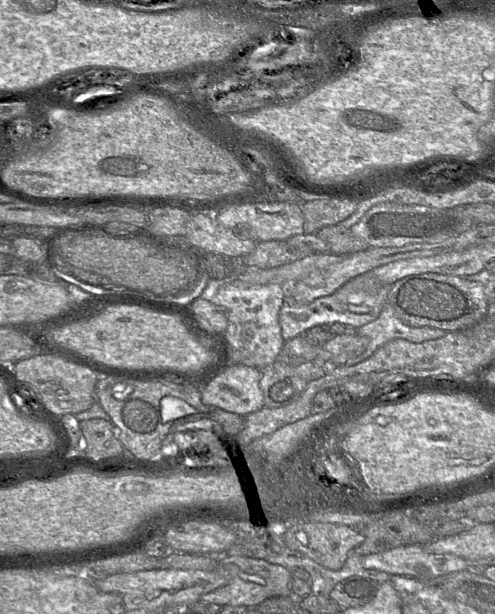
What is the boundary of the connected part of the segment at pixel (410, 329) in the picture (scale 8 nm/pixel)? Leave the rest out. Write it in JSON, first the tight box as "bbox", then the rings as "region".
{"bbox":[352,296,447,365],"region":[[[387,296],[387,302],[385,303],[380,315],[372,322],[369,322],[365,324],[364,326],[360,327],[357,329],[357,334],[359,336],[364,336],[369,338],[369,345],[367,349],[364,351],[362,355],[359,357],[355,358],[352,361],[352,365],[356,365],[358,363],[361,363],[368,359],[370,356],[372,356],[380,347],[382,347],[384,344],[387,342],[394,340],[394,339],[405,339],[407,341],[413,342],[413,343],[422,343],[428,340],[434,340],[438,338],[442,338],[447,334],[447,331],[441,330],[438,328],[432,328],[432,327],[414,327],[414,326],[409,326],[405,323],[403,323],[396,315],[395,310],[393,309],[392,305],[388,303],[388,296]]]}

